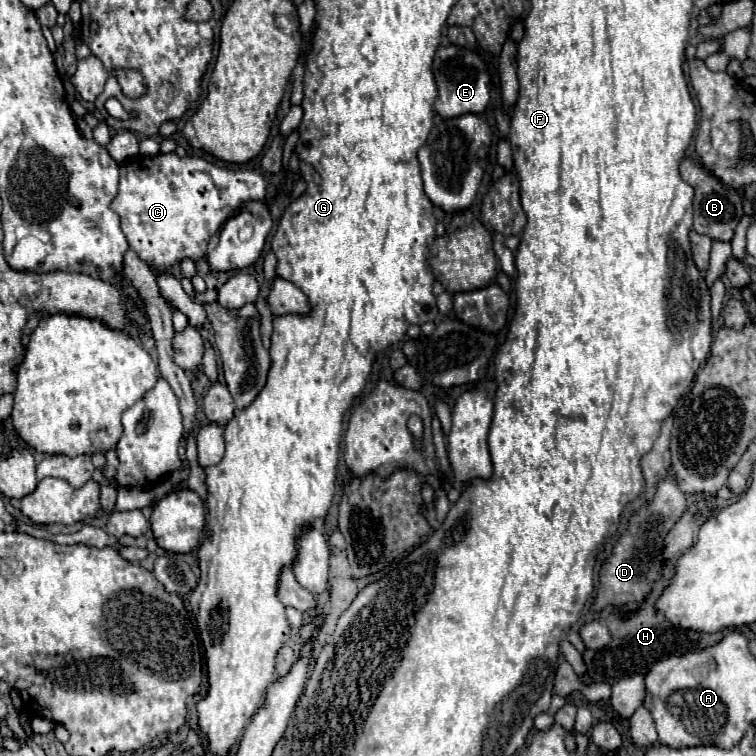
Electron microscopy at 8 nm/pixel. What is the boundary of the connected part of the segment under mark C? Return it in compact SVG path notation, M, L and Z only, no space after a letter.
M176 153L156 155L156 157L138 157L130 163L120 165L120 187L118 195L112 201L112 211L118 213L122 219L124 235L132 251L136 251L150 267L158 271L166 271L174 263L180 263L184 257L198 261L206 255L208 239L220 231L226 219L232 217L246 201L252 199L266 199L268 179L260 171L248 169L226 169L216 167L200 157L178 157Z

